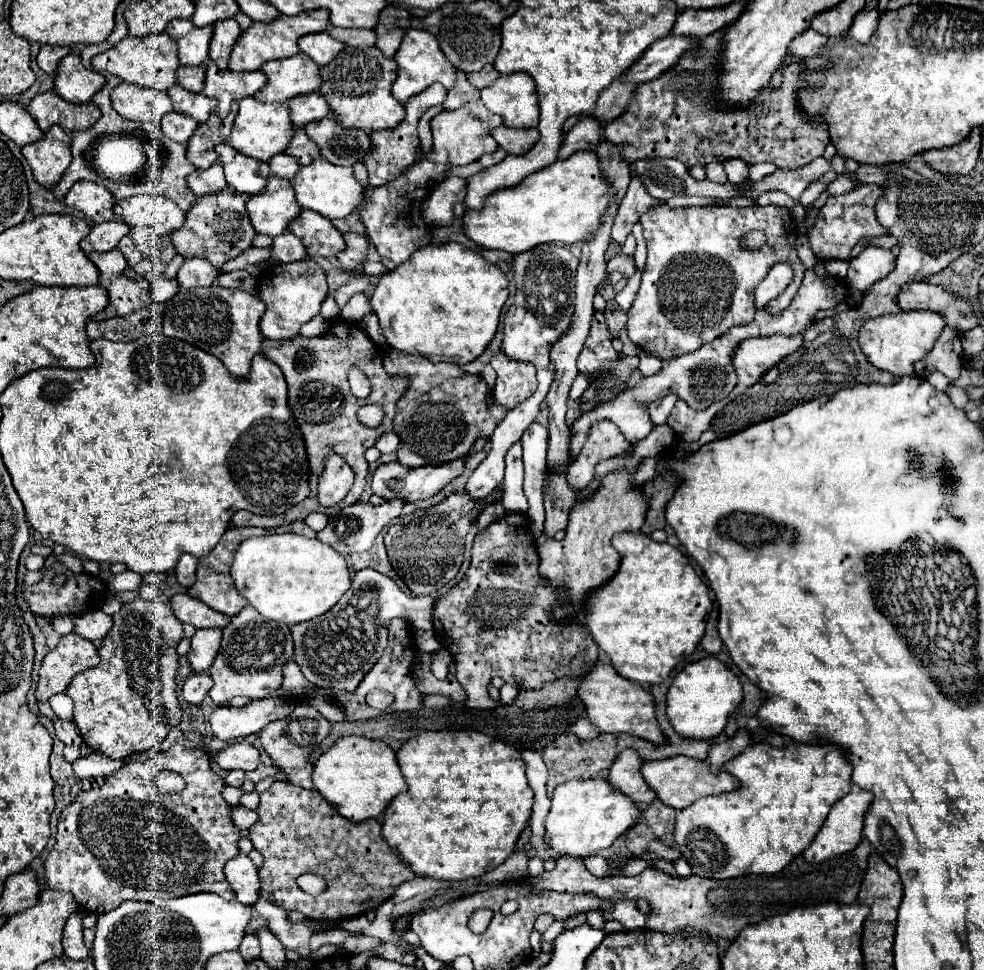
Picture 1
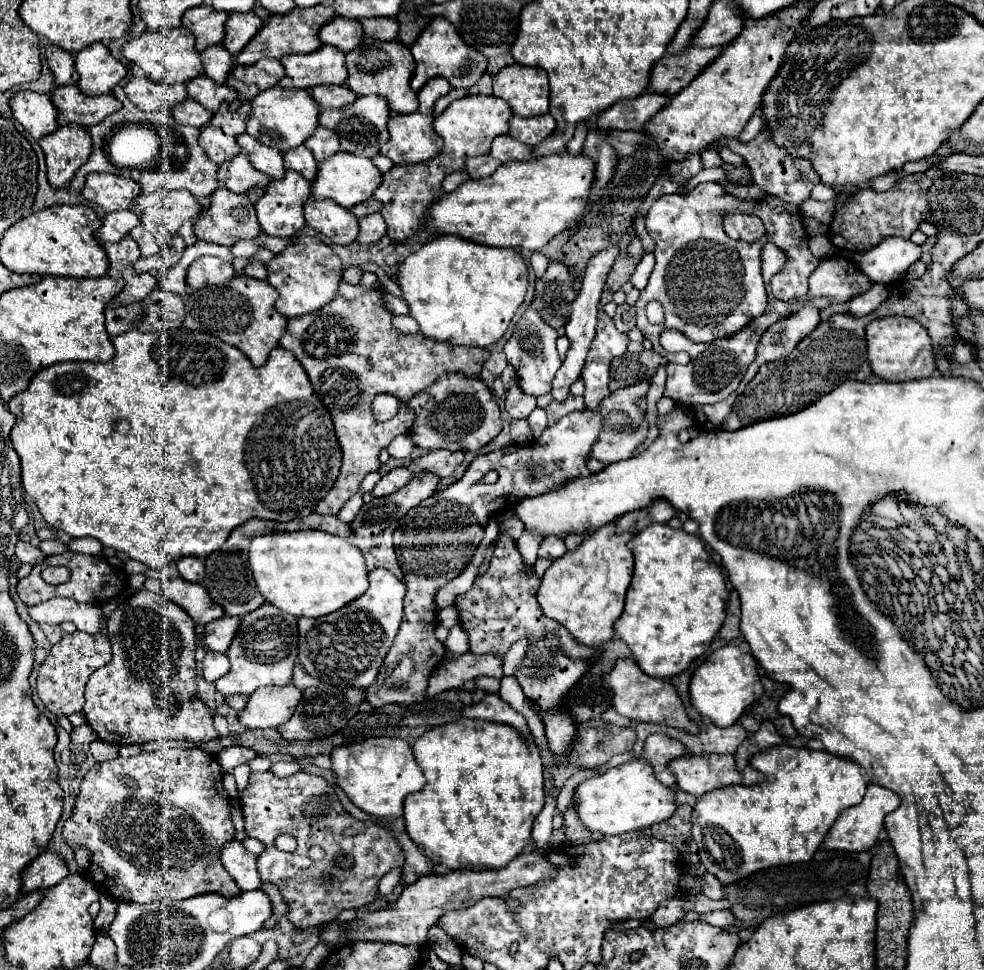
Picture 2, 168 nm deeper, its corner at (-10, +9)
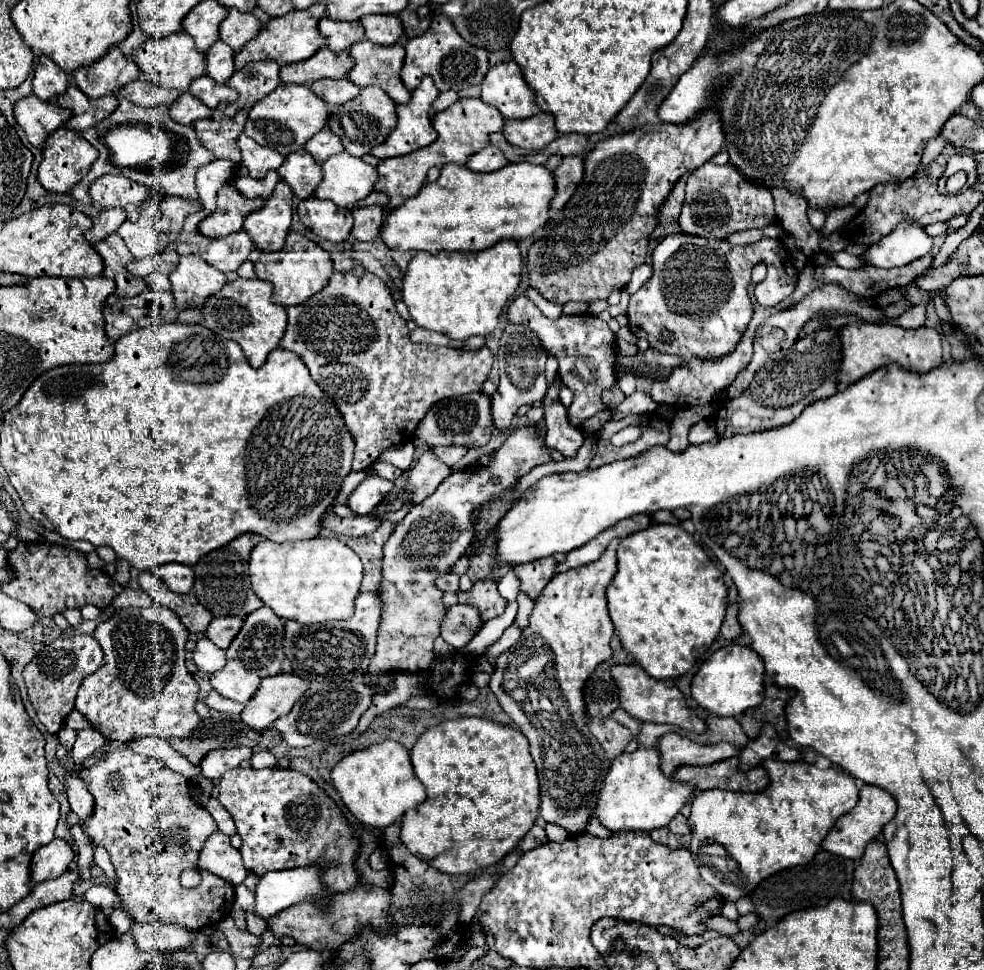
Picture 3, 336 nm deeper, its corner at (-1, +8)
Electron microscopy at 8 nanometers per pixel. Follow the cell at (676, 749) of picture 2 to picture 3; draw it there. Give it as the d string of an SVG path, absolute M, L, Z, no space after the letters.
M667 733L657 741L659 757L661 757L661 771L667 773L667 777L673 777L675 769L679 765L709 765L717 763L729 757L739 755L739 749L733 745L697 745L689 741L687 737L681 737L677 733Z

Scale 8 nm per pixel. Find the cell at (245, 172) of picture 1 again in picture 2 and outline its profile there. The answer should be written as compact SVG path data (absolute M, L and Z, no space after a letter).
M242 134L238 136L238 144L242 146L244 154L248 154L248 158L252 160L252 166L268 176L272 176L274 180L284 178L286 170L284 170L284 160L282 154L276 152L276 148L264 146L260 144L256 138L252 138L250 134Z

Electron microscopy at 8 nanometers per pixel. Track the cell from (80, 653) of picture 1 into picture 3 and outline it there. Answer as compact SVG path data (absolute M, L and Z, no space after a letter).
M75 635L71 639L55 639L43 647L33 661L25 667L23 679L29 691L29 701L33 703L39 721L47 727L49 733L57 733L65 723L67 715L75 707L77 689L89 673L95 673L103 665L101 645L91 635Z

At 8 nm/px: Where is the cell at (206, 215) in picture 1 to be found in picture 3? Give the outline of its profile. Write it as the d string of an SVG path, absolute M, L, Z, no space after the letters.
M225 185L217 193L217 209L199 223L199 231L209 239L227 237L243 229L243 219L247 213L265 205L265 199L243 197L231 185Z

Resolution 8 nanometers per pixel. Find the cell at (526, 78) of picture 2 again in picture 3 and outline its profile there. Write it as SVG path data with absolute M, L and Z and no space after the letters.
M515 61L499 63L487 71L487 75L481 83L481 99L485 103L497 107L505 119L527 119L541 111L535 101L535 91L527 85L521 67Z

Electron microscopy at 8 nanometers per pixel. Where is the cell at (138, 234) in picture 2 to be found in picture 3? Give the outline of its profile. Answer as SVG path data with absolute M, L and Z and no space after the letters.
M127 219L125 225L117 233L129 245L129 251L133 253L135 259L143 259L143 257L149 257L159 251L157 229L147 219L137 219L137 221Z

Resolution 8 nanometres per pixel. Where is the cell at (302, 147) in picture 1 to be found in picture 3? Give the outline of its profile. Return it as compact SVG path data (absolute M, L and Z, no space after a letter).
M323 129L323 131L315 133L315 137L311 137L311 141L307 141L303 151L311 153L317 163L323 163L327 157L341 153L343 145L341 145L339 137L335 137L329 129Z

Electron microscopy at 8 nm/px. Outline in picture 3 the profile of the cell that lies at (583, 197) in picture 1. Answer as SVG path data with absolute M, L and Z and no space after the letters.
M447 163L435 183L425 183L415 197L389 213L381 239L397 251L483 251L501 239L527 239L547 225L553 197L555 175L545 165L507 163L499 171L475 173Z

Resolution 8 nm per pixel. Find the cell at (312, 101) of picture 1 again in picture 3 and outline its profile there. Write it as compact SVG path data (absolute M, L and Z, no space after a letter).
M319 79L311 85L313 93L319 95L323 101L327 101L329 107L341 105L345 101L351 101L361 93L361 87L353 85L349 79Z

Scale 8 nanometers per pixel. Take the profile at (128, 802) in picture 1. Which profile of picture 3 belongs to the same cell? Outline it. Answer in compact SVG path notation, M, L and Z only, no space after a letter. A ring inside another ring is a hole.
M117 749L117 751L105 753L93 767L81 769L77 773L77 777L87 787L87 791L97 799L93 813L83 821L83 831L93 845L99 845L109 853L115 873L119 877L119 897L121 897L127 913L135 921L151 921L151 919L159 919L165 923L175 921L175 923L181 923L181 925L197 931L211 923L217 925L217 921L221 921L223 917L227 917L231 913L233 899L235 899L235 887L229 885L227 881L219 879L217 875L201 869L199 871L201 883L197 887L185 889L179 883L179 875L185 869L197 867L197 855L199 855L203 843L207 841L207 837L213 831L217 831L215 819L201 805L197 805L193 801L189 779L185 779L181 773L169 769L159 759L141 757L141 755L133 753L131 749ZM113 771L121 773L121 777L123 777L123 791L119 791L119 793L113 793L107 789L107 777Z

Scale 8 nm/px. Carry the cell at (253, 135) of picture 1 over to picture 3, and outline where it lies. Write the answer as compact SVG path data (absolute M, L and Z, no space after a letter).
M279 85L275 91L271 91L267 97L257 101L249 109L243 133L263 147L269 147L281 155L289 155L301 151L305 141L309 141L317 131L325 129L327 115L329 115L327 103L319 99L309 89L309 85Z

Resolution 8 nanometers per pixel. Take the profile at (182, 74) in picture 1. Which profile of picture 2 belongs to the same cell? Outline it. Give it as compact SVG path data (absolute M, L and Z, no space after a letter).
M216 44L208 50L204 50L202 52L202 62L204 62L204 74L212 76L212 80L216 80L218 84L224 84L228 74L236 66L234 56L222 44Z

